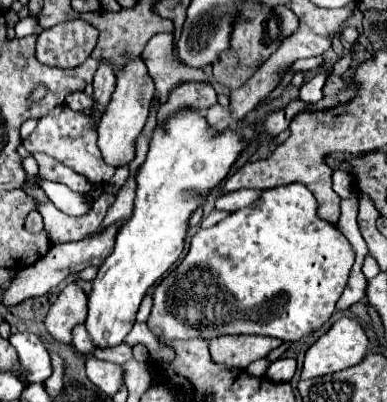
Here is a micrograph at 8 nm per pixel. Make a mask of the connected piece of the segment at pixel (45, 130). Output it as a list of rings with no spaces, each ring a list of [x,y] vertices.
[[[58,105],[58,109],[52,109],[46,117],[38,119],[36,129],[24,139],[24,147],[30,153],[46,153],[56,161],[62,161],[66,167],[84,175],[94,185],[108,183],[116,173],[116,169],[110,169],[110,165],[106,165],[102,161],[102,155],[98,153],[96,133],[90,133],[90,115],[72,111],[66,105]]]

